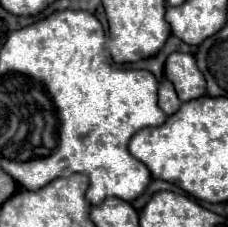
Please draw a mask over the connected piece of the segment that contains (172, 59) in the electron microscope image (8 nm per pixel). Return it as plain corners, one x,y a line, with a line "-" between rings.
172,53
166,61
166,77
172,81
180,101
192,101
196,97
204,97
206,95
206,81
204,75
200,73
200,69
196,67
196,59
188,53

